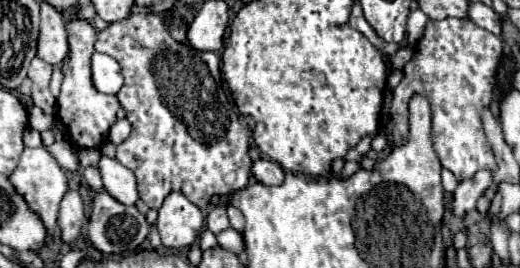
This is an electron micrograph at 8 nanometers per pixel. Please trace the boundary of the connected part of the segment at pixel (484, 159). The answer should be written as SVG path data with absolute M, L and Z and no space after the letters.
M429 20L413 58L403 68L403 80L393 92L391 102L391 146L405 144L409 132L407 104L413 94L423 94L431 102L433 147L441 166L451 170L461 182L471 178L479 168L497 170L491 146L483 132L481 114L489 108L496 87L496 72L503 50L499 36L475 26L471 20Z

